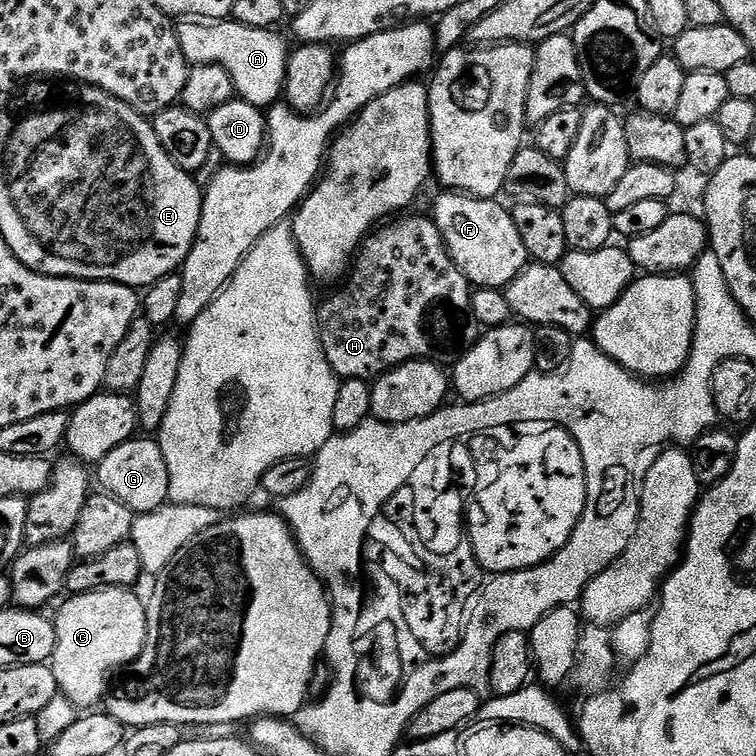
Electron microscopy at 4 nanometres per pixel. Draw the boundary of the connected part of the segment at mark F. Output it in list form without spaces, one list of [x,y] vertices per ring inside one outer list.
[[[441,191],[441,196],[432,204],[430,218],[438,226],[450,258],[462,270],[468,283],[476,288],[507,289],[518,274],[527,268],[530,261],[526,245],[514,226],[511,211],[503,208],[499,199],[483,200],[466,192]]]

